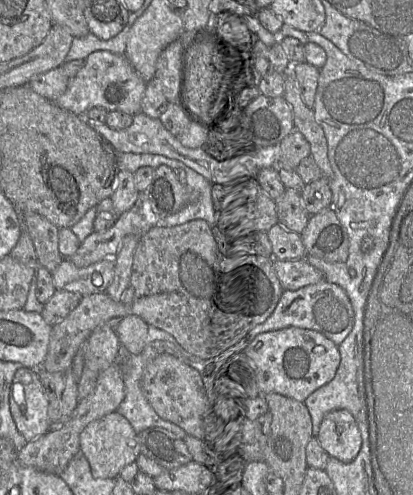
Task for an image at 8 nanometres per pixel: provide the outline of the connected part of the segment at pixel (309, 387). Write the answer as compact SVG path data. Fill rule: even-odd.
M287 327L257 339L244 359L255 375L256 399L283 395L304 402L311 393L334 378L340 354L338 346L321 333Z

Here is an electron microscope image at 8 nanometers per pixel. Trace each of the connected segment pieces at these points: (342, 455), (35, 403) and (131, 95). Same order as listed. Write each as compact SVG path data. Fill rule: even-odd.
M345 409L327 413L316 438L330 457L343 463L353 461L362 444L358 425L353 415Z
M20 367L10 388L10 411L18 431L27 442L51 429L48 418L48 400L36 369Z
M99 50L85 59L82 68L70 78L66 91L55 103L78 116L85 115L91 108L120 111L134 116L141 112L141 100L146 84L124 54Z

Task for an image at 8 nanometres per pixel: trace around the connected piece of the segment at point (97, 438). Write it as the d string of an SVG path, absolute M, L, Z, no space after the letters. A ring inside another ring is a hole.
M118 411L112 412L87 425L80 434L80 450L89 462L93 476L102 479L116 479L127 464L136 462L137 457L141 454L137 434L130 422Z

